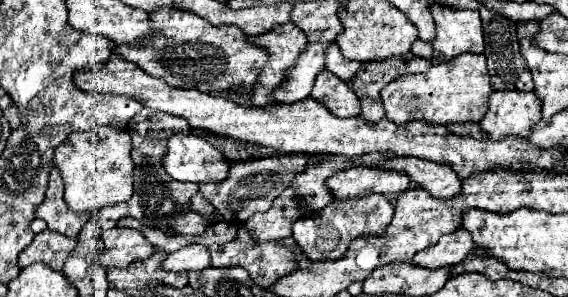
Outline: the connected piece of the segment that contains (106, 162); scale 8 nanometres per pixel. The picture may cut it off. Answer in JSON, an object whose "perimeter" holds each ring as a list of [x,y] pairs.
{"perimeter":[[[96,127],[82,133],[72,133],[56,153],[54,163],[64,179],[64,199],[76,213],[102,209],[106,205],[122,203],[132,197],[134,163],[130,159],[130,135],[114,127]]]}

